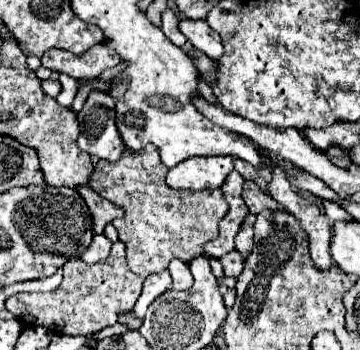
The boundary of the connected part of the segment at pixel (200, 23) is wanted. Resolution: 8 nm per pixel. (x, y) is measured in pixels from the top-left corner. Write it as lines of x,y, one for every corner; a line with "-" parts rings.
181,18
179,30
187,36
187,40
191,42
193,48
201,50
209,58
217,60
217,58
221,58
221,54
225,54
223,44
221,44
221,36
215,30
211,30
211,26
205,20

